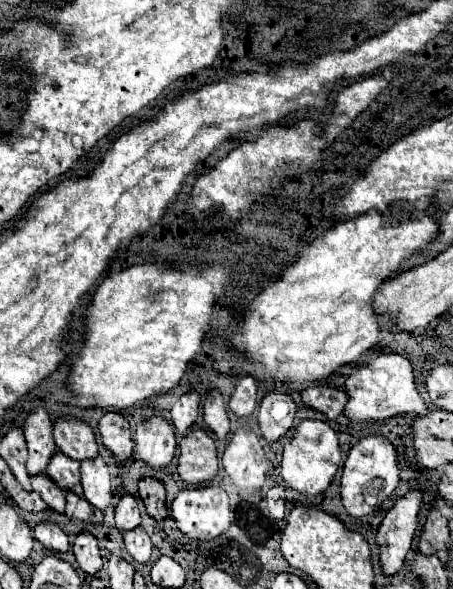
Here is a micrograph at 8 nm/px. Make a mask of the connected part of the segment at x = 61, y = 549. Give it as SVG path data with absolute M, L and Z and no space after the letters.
M42 522L34 528L34 536L36 540L52 550L52 552L58 552L58 554L64 554L68 552L70 548L70 542L68 542L68 536L62 532L62 528L58 524L52 524L52 522Z

